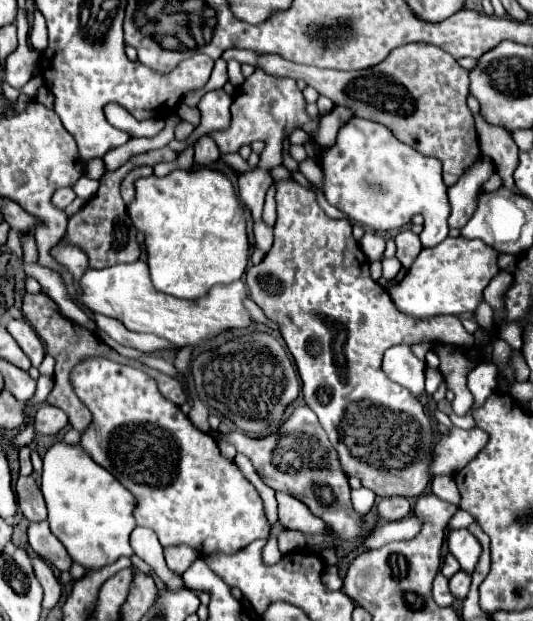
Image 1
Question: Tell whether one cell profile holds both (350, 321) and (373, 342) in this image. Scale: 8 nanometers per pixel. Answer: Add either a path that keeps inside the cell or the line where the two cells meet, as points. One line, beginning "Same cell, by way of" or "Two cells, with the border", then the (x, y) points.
Same cell, by way of (358, 336)

